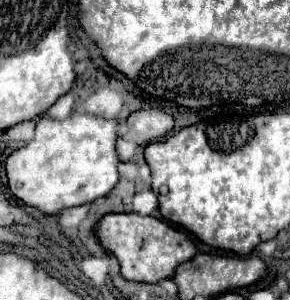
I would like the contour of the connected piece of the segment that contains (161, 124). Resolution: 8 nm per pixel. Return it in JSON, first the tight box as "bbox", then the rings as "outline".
{"bbox":[126,110,174,144],"outline":[[[138,110],[128,116],[126,138],[136,144],[150,144],[174,128],[174,118],[162,110]]]}

